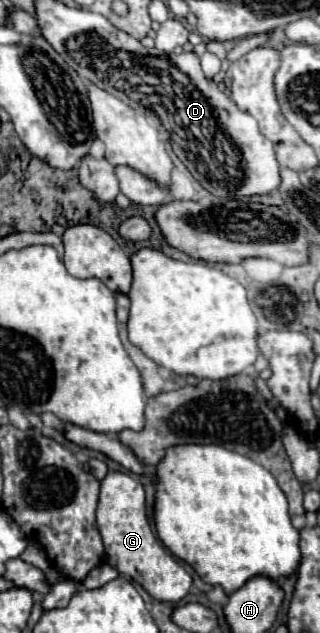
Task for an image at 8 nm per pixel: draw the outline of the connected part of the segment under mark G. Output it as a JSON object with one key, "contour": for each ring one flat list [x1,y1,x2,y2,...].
{"contour":[[110,471,100,483,100,499,96,509,96,525,104,541,106,561,140,583,154,599,176,603,188,595,192,587,190,573,174,559,174,555,156,539,144,505,142,483,120,471]]}

